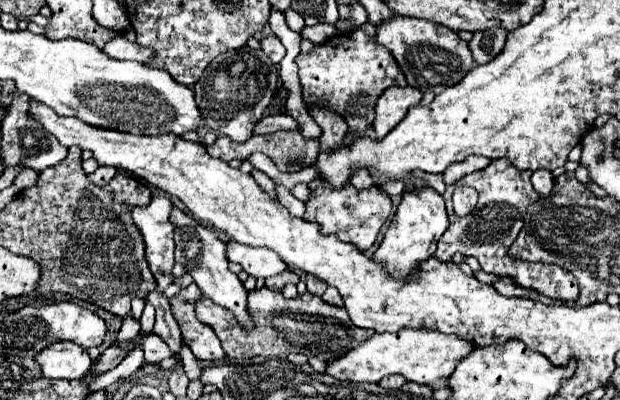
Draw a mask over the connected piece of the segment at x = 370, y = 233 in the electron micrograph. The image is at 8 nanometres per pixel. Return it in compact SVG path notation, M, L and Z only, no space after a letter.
M314 179L308 183L308 189L310 199L306 201L306 213L302 219L318 223L322 235L336 235L340 241L356 245L358 251L368 251L374 245L380 227L392 211L390 197L378 185L372 185L370 189L356 189L348 183L336 189L324 179Z

